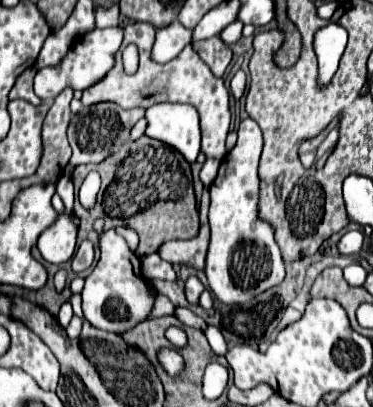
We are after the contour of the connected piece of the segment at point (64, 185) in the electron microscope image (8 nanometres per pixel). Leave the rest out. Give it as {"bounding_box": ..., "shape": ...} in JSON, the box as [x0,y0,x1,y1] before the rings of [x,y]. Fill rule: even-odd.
{"bounding_box":[56,177,74,213],"shape":[[[62,177],[56,185],[56,193],[62,197],[64,205],[66,205],[66,211],[70,213],[72,211],[72,203],[74,203],[74,185],[72,185],[72,179],[70,177]]]}

